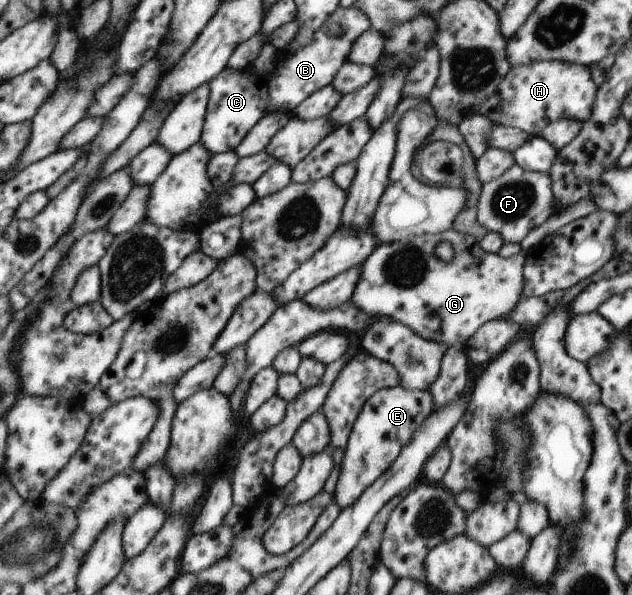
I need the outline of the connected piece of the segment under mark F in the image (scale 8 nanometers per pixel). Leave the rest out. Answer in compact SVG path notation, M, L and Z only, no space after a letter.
M515 164L499 178L482 183L482 193L476 209L481 226L501 235L505 243L519 243L533 228L541 226L556 212L549 173L526 171Z

